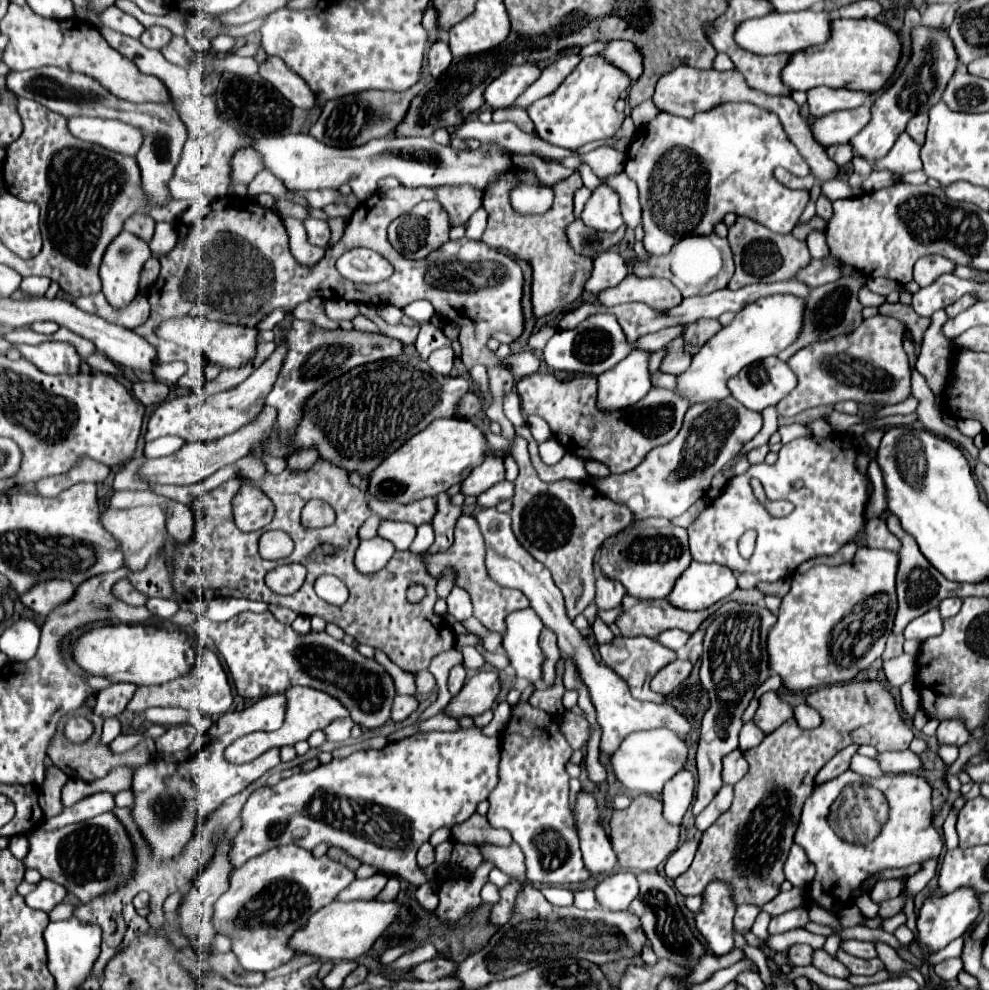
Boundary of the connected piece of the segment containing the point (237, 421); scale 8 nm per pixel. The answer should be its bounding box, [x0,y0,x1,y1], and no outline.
[146,344,288,442]

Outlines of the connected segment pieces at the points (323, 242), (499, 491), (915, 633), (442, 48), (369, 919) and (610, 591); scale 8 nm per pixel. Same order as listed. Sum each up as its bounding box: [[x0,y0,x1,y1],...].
[[304,218,330,247],[478,480,514,508],[904,608,942,640],[428,40,452,78],[290,900,402,960],[596,576,626,608]]

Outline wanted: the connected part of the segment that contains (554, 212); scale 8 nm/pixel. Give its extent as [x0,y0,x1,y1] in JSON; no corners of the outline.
[482,170,592,318]

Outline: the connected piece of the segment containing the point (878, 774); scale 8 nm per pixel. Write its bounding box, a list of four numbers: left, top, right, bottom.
[850,754,884,778]

